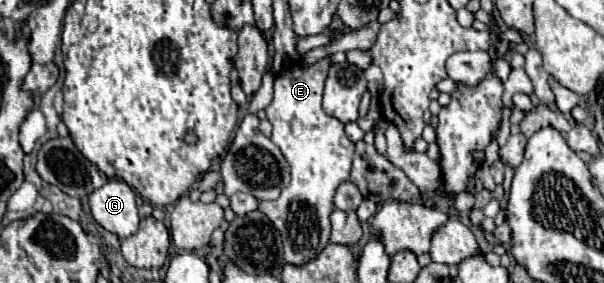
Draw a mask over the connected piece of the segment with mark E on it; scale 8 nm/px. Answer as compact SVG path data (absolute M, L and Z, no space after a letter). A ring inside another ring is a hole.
M329 57L317 61L311 67L303 67L299 61L275 77L275 97L265 109L269 123L273 125L273 143L281 149L291 165L291 185L275 201L261 201L257 211L267 215L277 227L285 247L285 263L305 265L313 261L329 243L331 223L329 215L335 209L333 197L337 187L349 179L355 145L347 139L343 123L327 115L321 107L323 85L329 71Z

